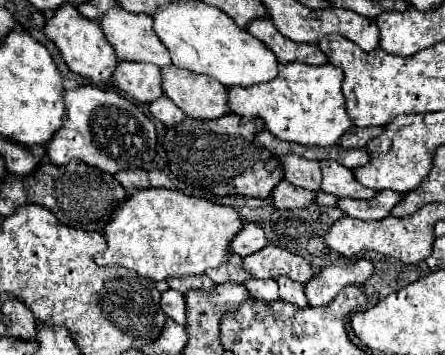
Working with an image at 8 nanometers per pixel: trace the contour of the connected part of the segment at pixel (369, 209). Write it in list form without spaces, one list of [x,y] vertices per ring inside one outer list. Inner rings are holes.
[[[389,189],[377,191],[377,195],[371,201],[359,201],[359,199],[337,199],[337,207],[357,219],[383,219],[389,215],[389,211],[401,201],[401,195]]]

